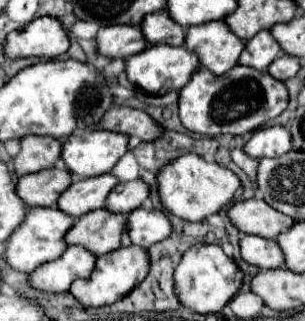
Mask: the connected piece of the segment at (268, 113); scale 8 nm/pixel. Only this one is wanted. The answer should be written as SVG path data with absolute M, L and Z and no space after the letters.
M236 65L226 75L214 75L200 67L188 85L180 89L180 119L186 129L200 135L244 135L276 119L288 107L288 89L268 71Z

